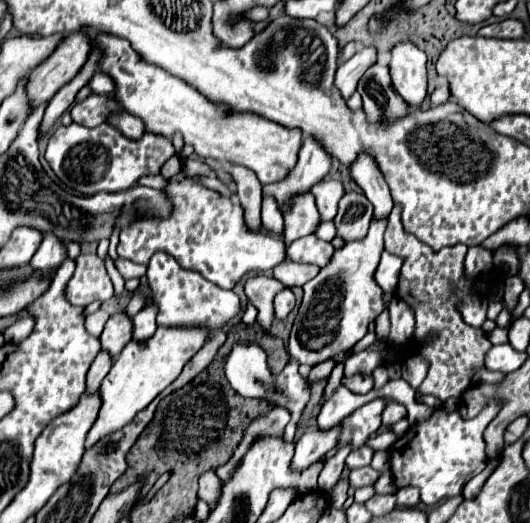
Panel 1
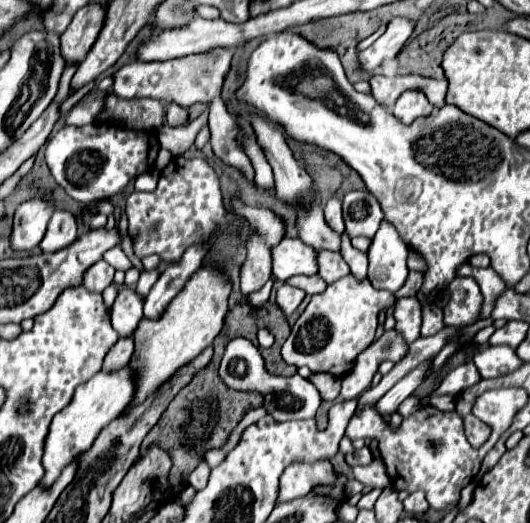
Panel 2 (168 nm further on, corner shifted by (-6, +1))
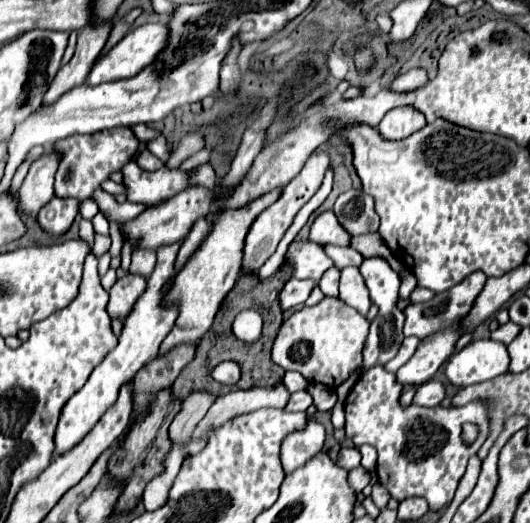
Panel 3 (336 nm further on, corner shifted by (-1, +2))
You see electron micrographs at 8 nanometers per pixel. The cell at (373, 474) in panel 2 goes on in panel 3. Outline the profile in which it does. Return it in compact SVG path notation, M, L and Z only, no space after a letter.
M356 467L348 473L348 483L356 493L362 493L362 489L370 483L370 479L372 479L372 475L364 467Z

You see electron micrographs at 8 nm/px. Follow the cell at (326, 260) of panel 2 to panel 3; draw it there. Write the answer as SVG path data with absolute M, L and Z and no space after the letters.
M332 267L332 271L328 271L328 275L324 275L324 279L320 279L318 287L322 289L322 293L326 297L336 297L338 295L338 277L340 277L340 271L336 267Z

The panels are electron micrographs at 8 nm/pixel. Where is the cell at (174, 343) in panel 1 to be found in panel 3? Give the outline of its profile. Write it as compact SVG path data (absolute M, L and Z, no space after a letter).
M274 189L270 193L264 193L262 197L254 199L252 203L246 203L244 207L224 211L214 219L210 225L208 235L202 239L204 243L198 245L198 249L190 255L190 259L184 263L180 273L176 275L174 287L168 293L166 301L180 305L180 315L168 333L168 337L162 341L160 351L168 351L168 347L174 347L176 343L198 343L202 335L212 325L212 319L216 311L220 309L220 303L224 301L224 295L234 287L236 279L242 271L242 249L246 233L250 231L254 219L280 197L282 189Z

